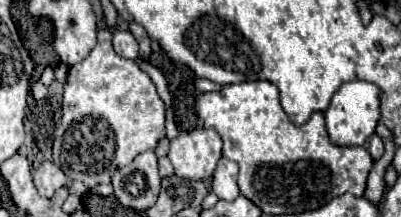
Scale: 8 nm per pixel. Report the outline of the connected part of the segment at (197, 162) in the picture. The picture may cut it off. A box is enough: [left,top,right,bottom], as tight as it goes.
[169,128,221,182]

